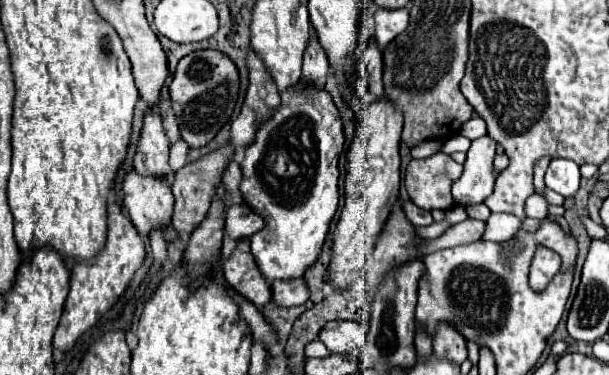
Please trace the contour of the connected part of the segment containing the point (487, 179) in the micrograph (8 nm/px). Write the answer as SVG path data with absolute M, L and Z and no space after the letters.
M482 136L472 142L468 150L468 158L464 162L464 174L452 184L452 198L454 206L470 206L484 202L494 192L494 156L496 144L492 138Z

